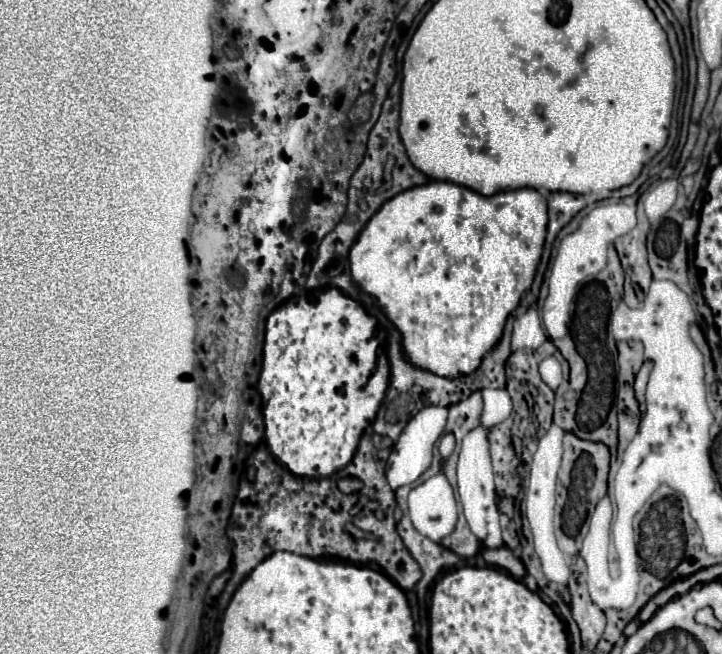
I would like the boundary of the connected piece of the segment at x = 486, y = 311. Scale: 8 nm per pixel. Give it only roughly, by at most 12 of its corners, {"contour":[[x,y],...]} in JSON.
{"contour":[[430,181],[348,255],[410,365],[462,377],[534,281],[546,199]]}

